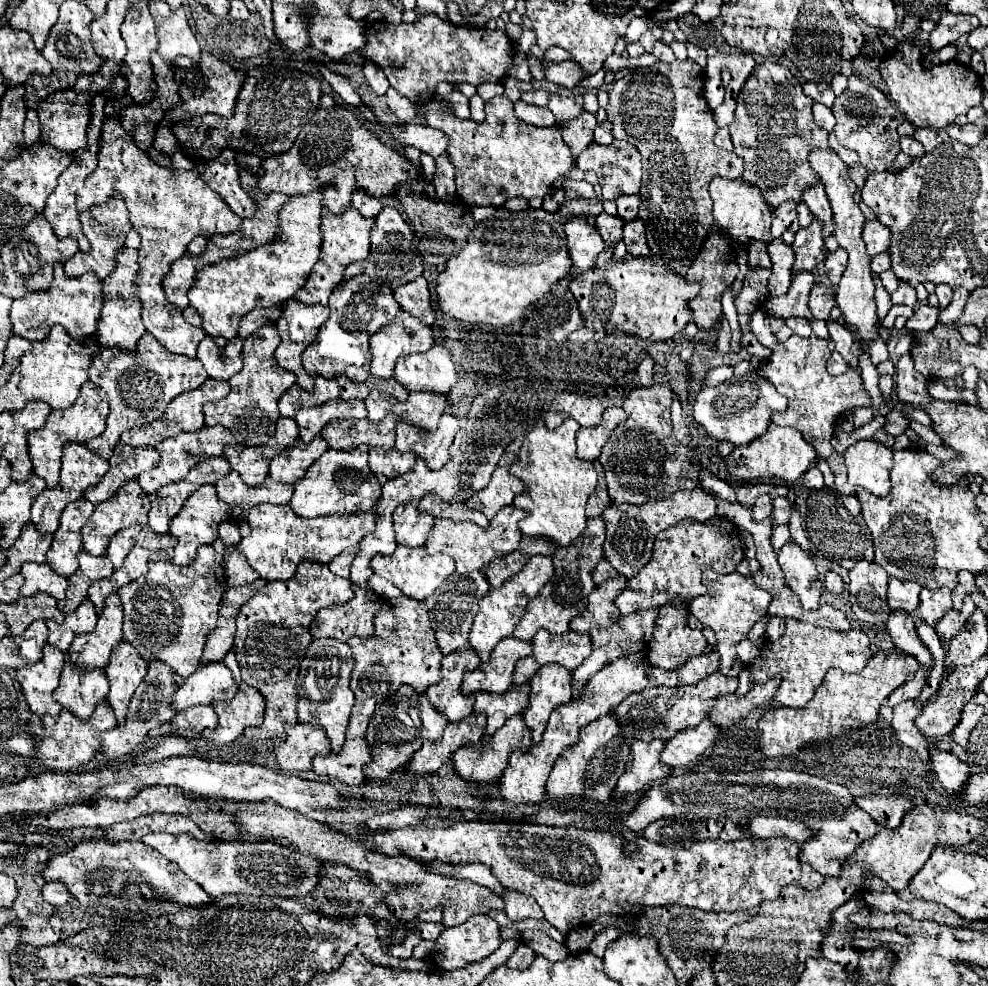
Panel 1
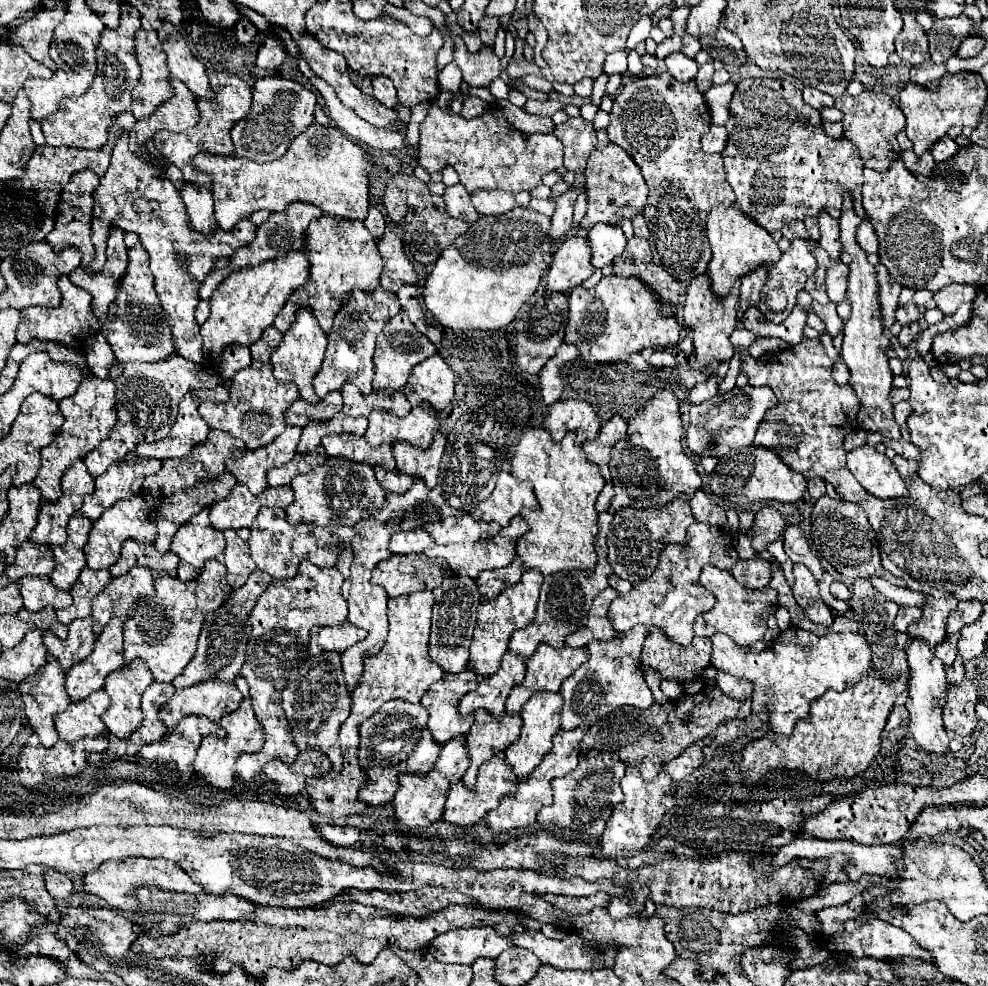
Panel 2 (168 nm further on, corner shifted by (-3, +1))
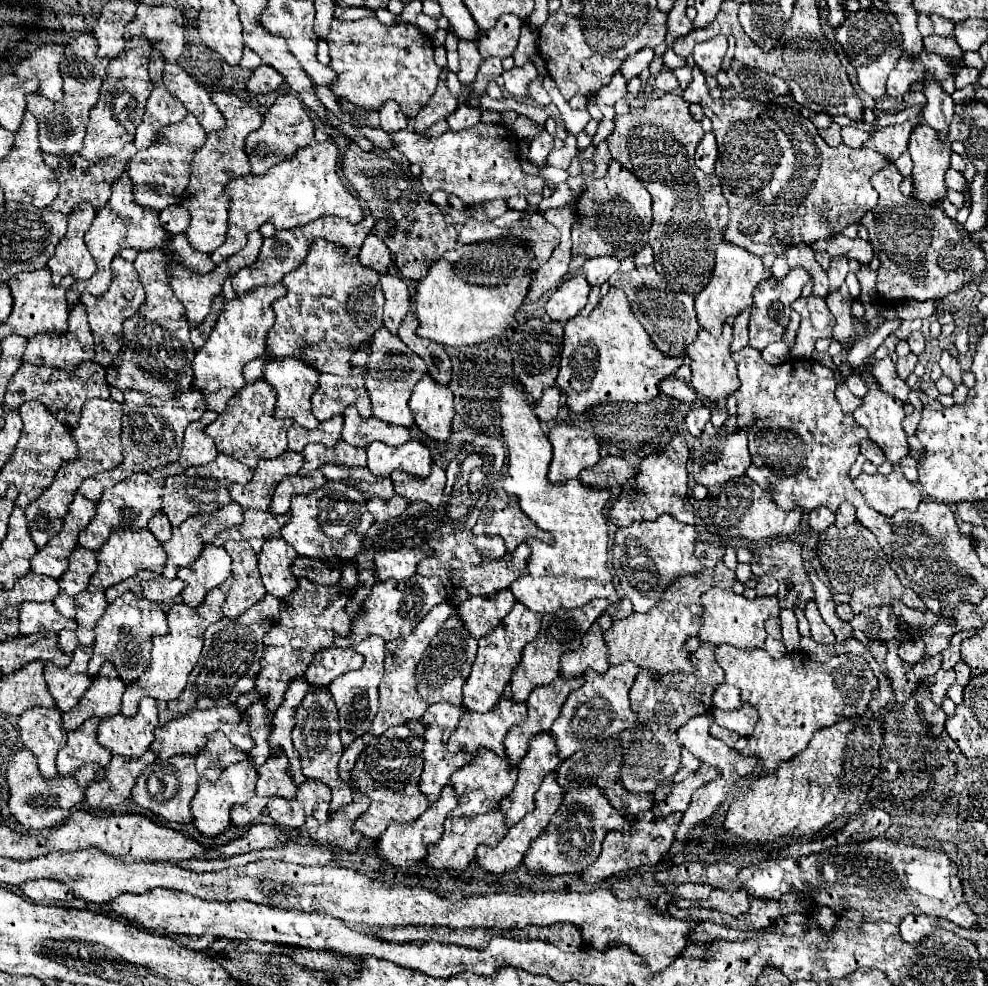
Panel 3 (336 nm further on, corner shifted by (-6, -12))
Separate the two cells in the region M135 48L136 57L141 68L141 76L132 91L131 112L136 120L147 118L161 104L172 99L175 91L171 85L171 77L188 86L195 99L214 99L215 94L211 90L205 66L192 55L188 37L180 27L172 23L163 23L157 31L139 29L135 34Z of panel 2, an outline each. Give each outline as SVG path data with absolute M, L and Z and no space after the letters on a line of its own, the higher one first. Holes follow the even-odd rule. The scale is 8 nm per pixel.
M163 23L157 30L157 36L167 56L171 77L188 86L195 99L214 99L205 66L192 55L188 37L181 28L172 23Z
M139 29L135 34L136 57L141 76L132 91L131 112L136 120L147 118L175 94L167 56L157 31Z

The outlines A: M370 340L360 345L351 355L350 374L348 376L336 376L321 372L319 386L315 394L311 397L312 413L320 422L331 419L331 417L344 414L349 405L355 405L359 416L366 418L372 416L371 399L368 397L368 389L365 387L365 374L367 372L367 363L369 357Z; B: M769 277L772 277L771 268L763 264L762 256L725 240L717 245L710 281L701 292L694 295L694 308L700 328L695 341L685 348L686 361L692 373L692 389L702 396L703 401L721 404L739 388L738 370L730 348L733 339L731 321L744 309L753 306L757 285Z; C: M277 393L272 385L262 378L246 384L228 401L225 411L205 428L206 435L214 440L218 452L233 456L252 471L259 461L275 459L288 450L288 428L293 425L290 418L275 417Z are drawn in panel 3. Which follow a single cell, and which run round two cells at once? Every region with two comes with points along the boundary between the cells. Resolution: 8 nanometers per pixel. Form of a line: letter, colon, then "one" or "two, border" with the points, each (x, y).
A: one
B: two, border (730, 322), (727, 321), (721, 327), (718, 337), (712, 336), (704, 328), (700, 328)
C: one

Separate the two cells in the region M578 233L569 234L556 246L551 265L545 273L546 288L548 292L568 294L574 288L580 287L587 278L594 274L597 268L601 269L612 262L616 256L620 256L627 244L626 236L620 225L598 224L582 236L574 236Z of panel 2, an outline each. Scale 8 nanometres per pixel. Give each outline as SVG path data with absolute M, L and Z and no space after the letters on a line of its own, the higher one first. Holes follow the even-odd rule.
M598 224L585 233L591 249L591 263L594 268L602 268L620 256L627 244L626 236L620 225Z
M569 234L556 246L551 265L545 273L548 292L568 294L580 287L597 268L591 263L592 254L586 235Z

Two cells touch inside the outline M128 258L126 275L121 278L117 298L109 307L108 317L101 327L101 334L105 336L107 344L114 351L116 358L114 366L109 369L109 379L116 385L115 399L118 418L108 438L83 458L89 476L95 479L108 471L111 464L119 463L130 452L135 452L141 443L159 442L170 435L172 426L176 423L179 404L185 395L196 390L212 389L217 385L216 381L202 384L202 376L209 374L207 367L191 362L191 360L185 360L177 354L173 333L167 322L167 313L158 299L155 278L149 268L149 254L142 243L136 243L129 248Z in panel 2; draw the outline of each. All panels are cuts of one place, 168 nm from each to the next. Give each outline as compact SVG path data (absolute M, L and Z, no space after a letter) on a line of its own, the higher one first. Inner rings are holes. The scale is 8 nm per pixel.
M136 243L129 248L128 258L126 275L121 278L117 298L109 307L101 334L114 351L116 361L122 365L161 362L177 352L173 333L167 322L167 313L162 308L155 289L155 278L149 268L149 254L142 243Z
M178 354L156 363L131 363L125 366L115 361L109 369L109 379L116 385L118 418L108 438L83 458L89 476L98 478L108 471L111 464L119 463L130 452L135 452L141 443L159 442L170 435L184 396L192 391L216 387L216 381L202 384L202 376L206 373L209 374L209 371L203 364L185 360Z

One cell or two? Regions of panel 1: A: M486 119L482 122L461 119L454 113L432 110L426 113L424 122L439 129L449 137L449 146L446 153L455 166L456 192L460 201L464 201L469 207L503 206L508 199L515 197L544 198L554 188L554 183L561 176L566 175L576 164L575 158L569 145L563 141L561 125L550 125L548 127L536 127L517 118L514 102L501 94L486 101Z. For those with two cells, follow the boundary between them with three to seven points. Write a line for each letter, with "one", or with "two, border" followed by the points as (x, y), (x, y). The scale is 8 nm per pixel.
A: one

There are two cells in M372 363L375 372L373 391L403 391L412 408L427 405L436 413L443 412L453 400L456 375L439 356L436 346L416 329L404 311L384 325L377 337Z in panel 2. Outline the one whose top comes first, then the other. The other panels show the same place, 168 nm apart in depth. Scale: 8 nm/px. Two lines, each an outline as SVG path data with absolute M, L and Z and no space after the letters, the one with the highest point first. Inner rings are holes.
M404 311L398 312L388 320L377 337L376 348L372 357L373 371L375 372L372 384L373 391L403 391L412 368L416 367L416 364L423 363L424 360L437 352L436 346L416 329L408 319L407 314Z
M437 352L412 368L403 393L412 408L427 405L439 413L452 402L456 382L456 375Z

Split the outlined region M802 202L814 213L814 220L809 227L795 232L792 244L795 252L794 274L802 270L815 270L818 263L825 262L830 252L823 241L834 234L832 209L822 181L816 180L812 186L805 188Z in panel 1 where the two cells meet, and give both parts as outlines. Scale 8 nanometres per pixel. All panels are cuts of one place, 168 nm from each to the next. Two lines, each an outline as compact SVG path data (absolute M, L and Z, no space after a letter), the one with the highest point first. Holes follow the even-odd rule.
M816 180L812 186L805 188L802 193L802 202L811 209L814 218L821 219L821 222L824 222L823 237L827 238L829 235L834 234L832 209L822 181Z
M814 218L809 227L800 228L795 232L792 244L795 252L795 264L792 270L794 274L802 270L815 270L818 263L825 262L830 252L823 242L824 227L825 224L821 219Z

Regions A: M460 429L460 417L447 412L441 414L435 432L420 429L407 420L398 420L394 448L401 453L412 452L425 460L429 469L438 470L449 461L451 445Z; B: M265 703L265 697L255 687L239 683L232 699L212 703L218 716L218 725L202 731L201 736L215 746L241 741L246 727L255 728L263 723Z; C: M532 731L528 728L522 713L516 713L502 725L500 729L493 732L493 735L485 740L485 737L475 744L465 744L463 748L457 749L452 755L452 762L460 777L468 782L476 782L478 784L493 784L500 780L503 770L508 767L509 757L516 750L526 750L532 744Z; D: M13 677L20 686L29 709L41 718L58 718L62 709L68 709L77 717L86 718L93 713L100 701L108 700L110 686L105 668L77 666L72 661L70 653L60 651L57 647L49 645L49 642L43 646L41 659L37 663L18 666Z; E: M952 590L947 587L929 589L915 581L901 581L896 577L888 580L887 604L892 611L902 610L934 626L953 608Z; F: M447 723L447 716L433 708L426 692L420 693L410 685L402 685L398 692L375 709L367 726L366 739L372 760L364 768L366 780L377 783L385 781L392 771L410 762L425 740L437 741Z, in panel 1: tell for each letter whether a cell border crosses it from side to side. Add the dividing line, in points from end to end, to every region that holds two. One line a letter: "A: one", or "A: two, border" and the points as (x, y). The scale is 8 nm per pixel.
A: one
B: one
C: one
D: two, border (64, 652), (64, 661), (58, 685), (52, 693), (52, 696), (62, 708)
E: two, border (922, 587), (919, 591), (918, 605), (912, 613)
F: one

